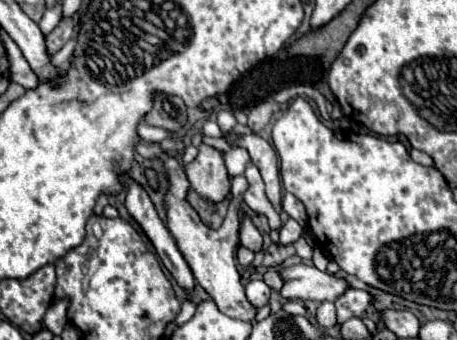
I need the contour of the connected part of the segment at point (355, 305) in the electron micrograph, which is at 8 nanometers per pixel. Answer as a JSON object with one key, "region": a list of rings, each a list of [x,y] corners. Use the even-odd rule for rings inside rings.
{"region":[[[347,289],[343,295],[335,299],[337,307],[337,323],[347,321],[351,317],[361,317],[363,311],[371,305],[371,295],[359,289]]]}

